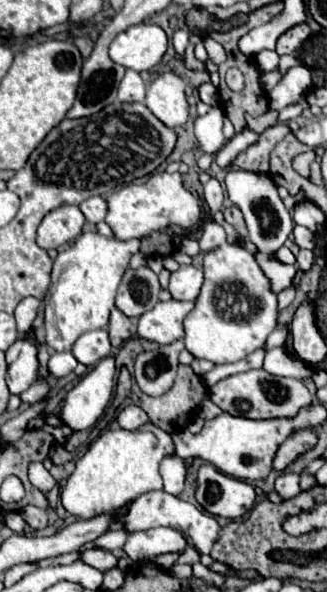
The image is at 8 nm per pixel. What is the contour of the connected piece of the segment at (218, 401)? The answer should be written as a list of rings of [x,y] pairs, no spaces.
[[[253,369],[215,383],[209,389],[209,399],[229,415],[247,419],[273,419],[273,417],[293,417],[303,405],[311,403],[311,393],[299,379],[277,377],[267,373],[265,369]]]

